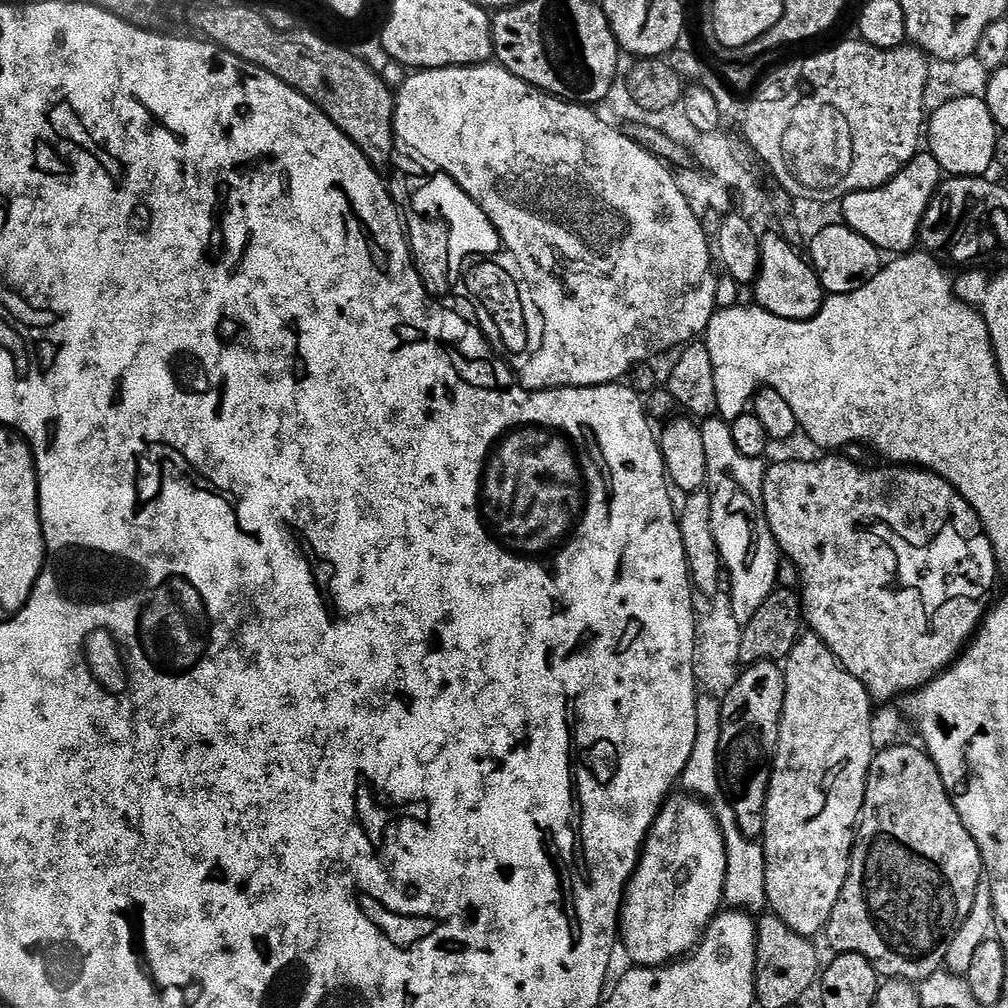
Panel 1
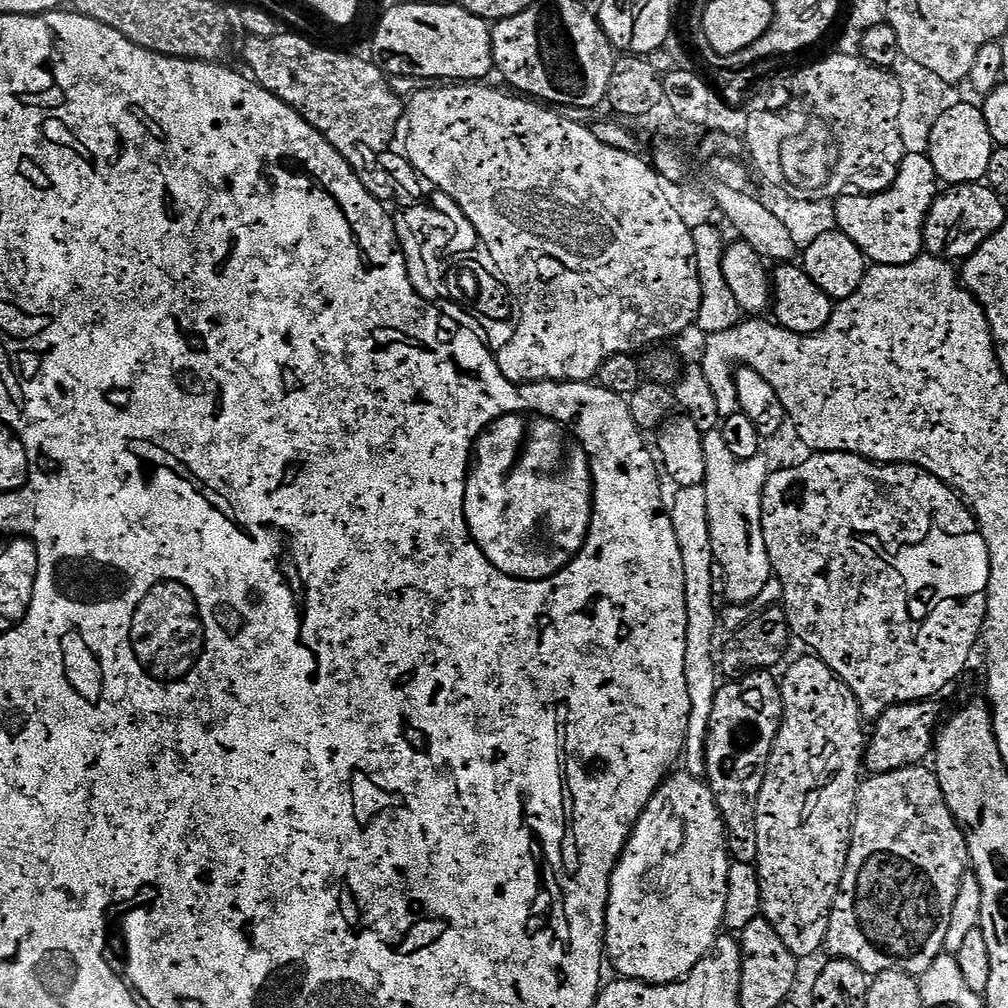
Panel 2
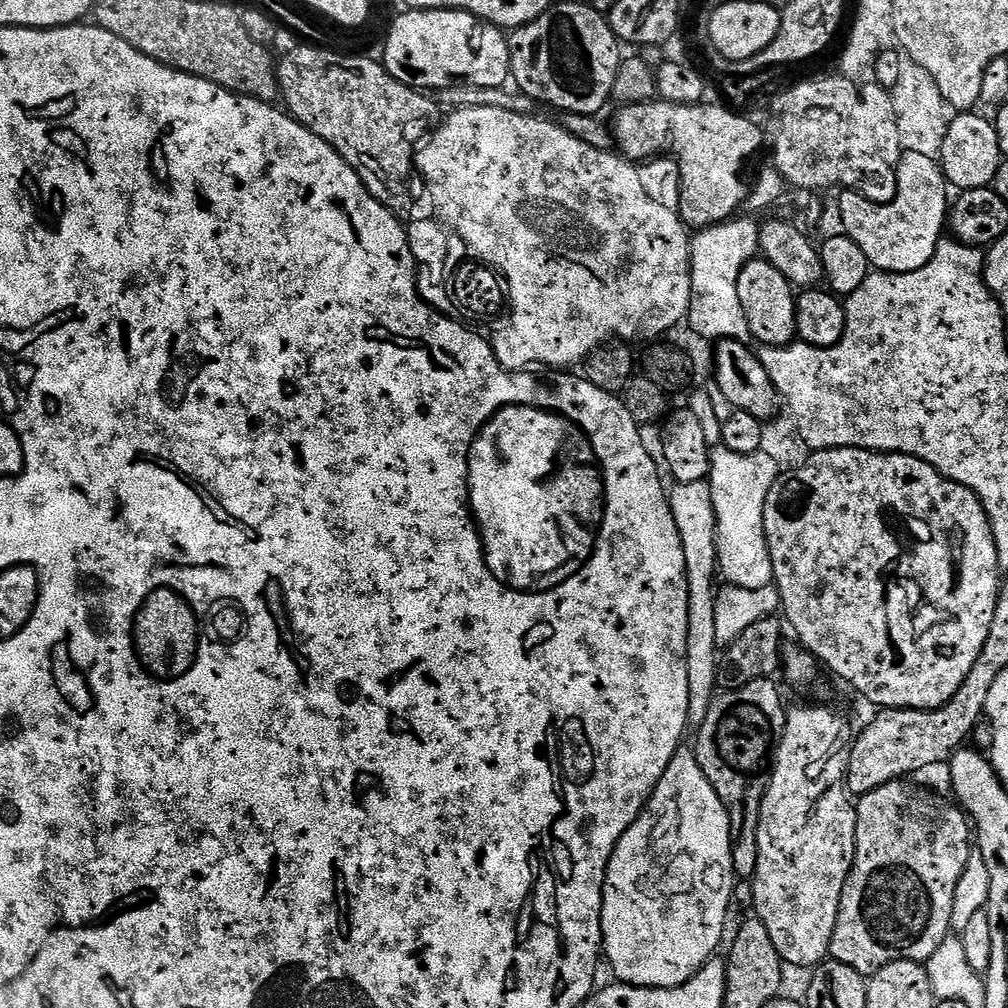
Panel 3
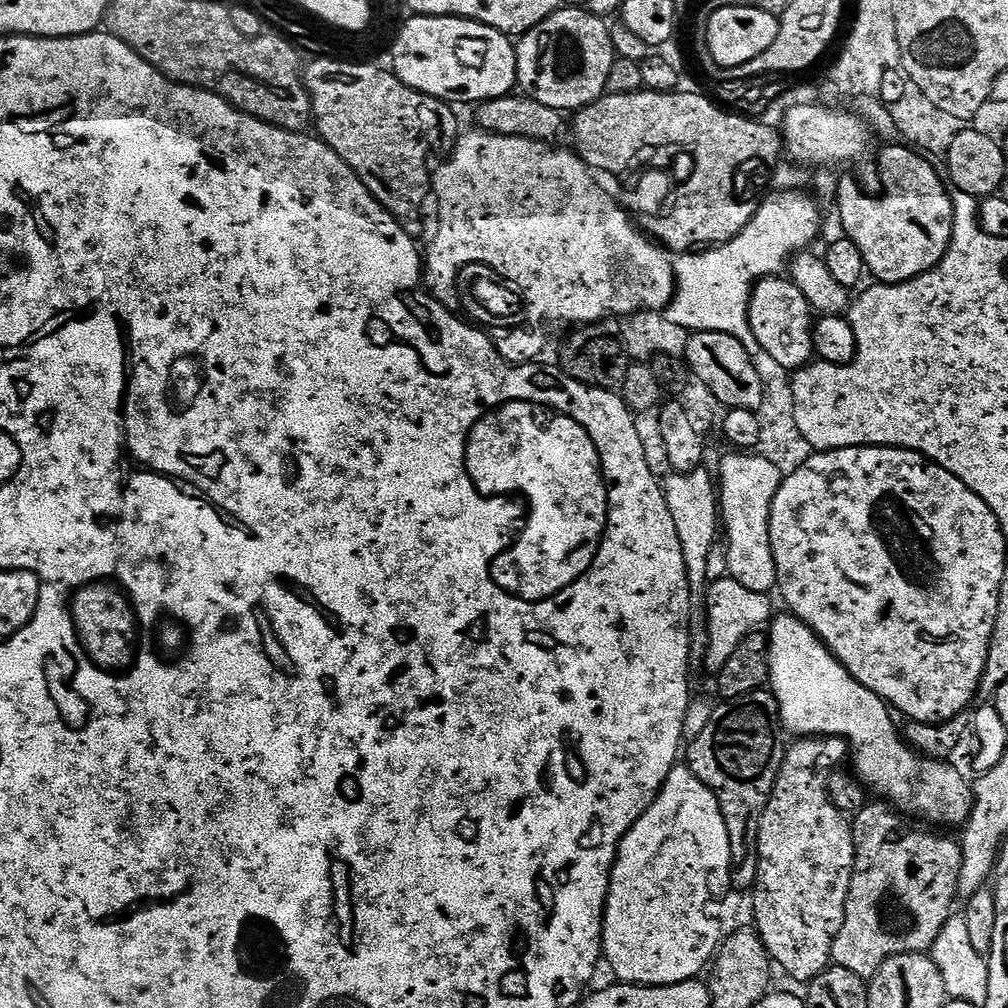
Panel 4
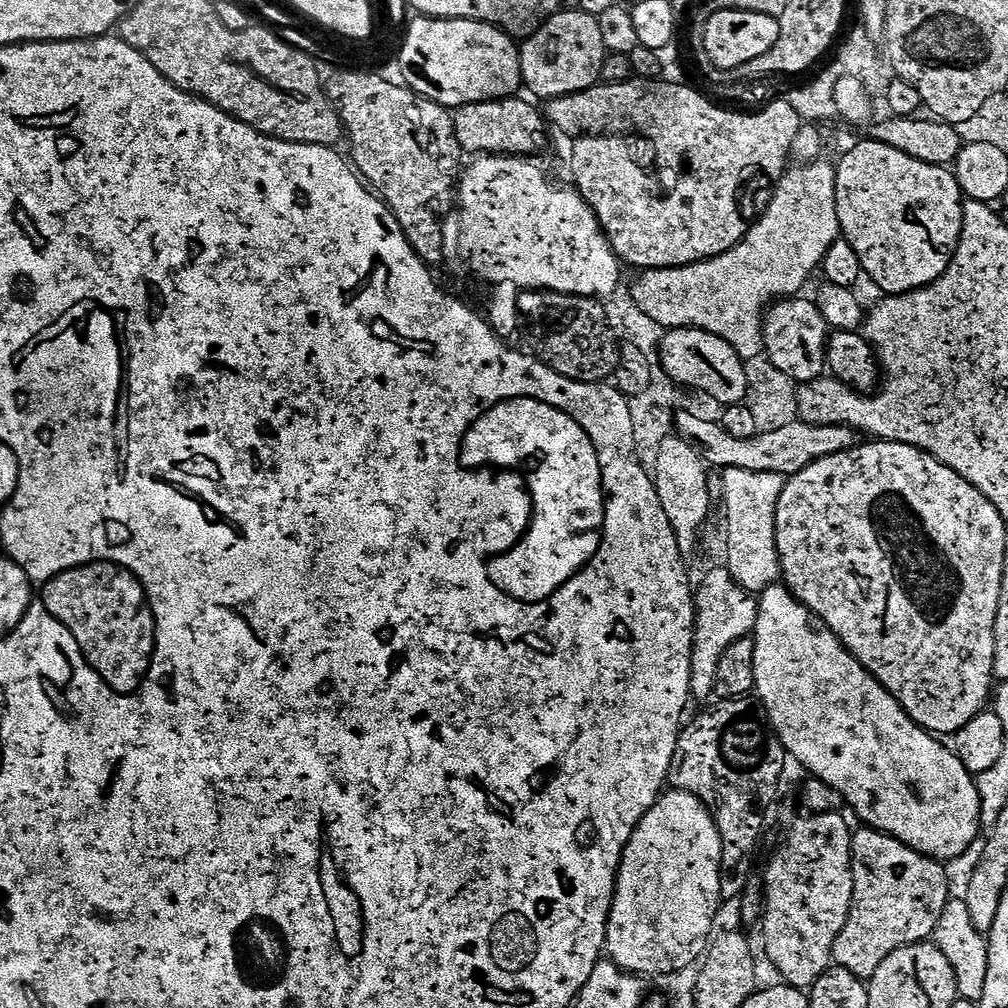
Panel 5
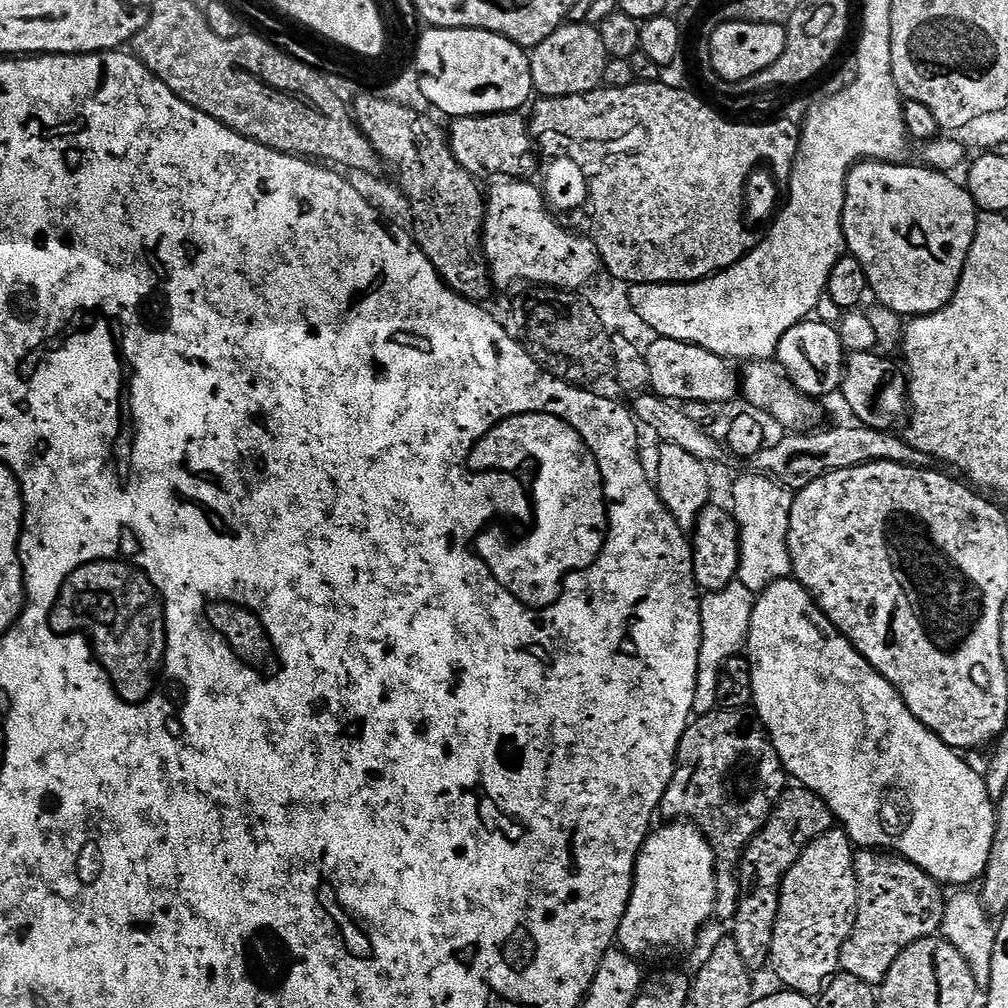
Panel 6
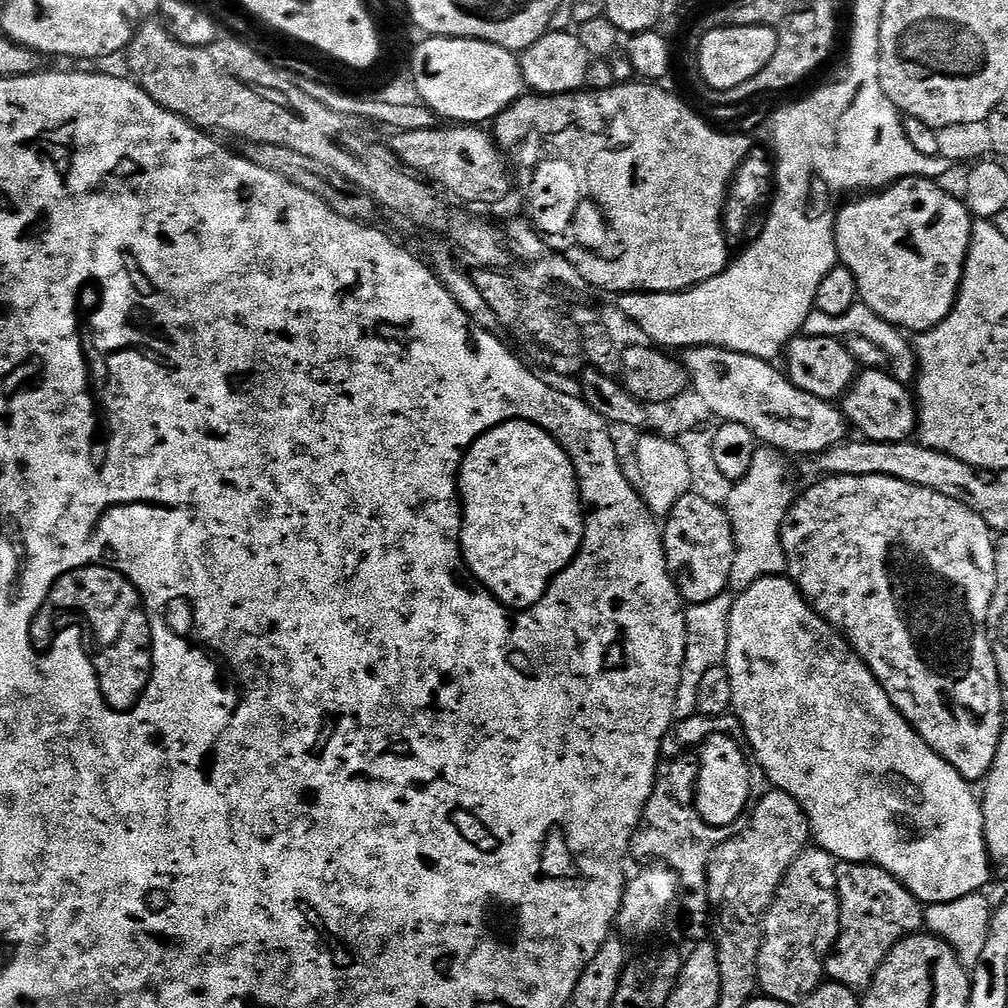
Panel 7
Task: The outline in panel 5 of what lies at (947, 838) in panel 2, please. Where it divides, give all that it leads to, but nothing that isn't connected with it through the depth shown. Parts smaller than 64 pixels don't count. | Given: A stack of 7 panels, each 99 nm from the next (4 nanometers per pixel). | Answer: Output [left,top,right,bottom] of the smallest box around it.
[832,827,948,982]

